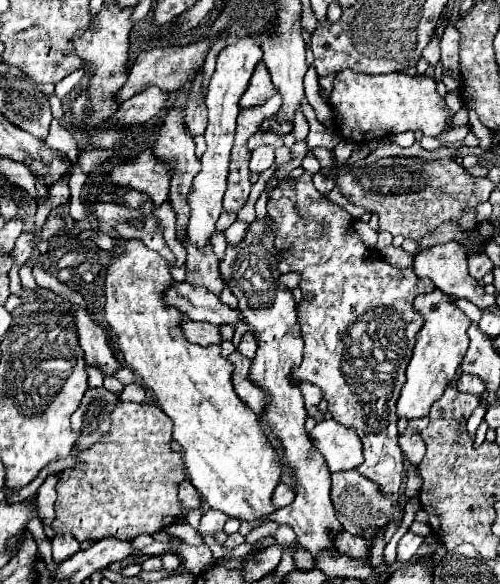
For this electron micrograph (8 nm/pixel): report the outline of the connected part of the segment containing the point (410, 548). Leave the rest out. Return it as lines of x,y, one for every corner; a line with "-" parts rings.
407,531
401,541
399,541
399,547
397,547
397,561
401,563
407,563
409,559
413,559
413,555
417,553
419,545
423,543
423,537
415,535
413,531

